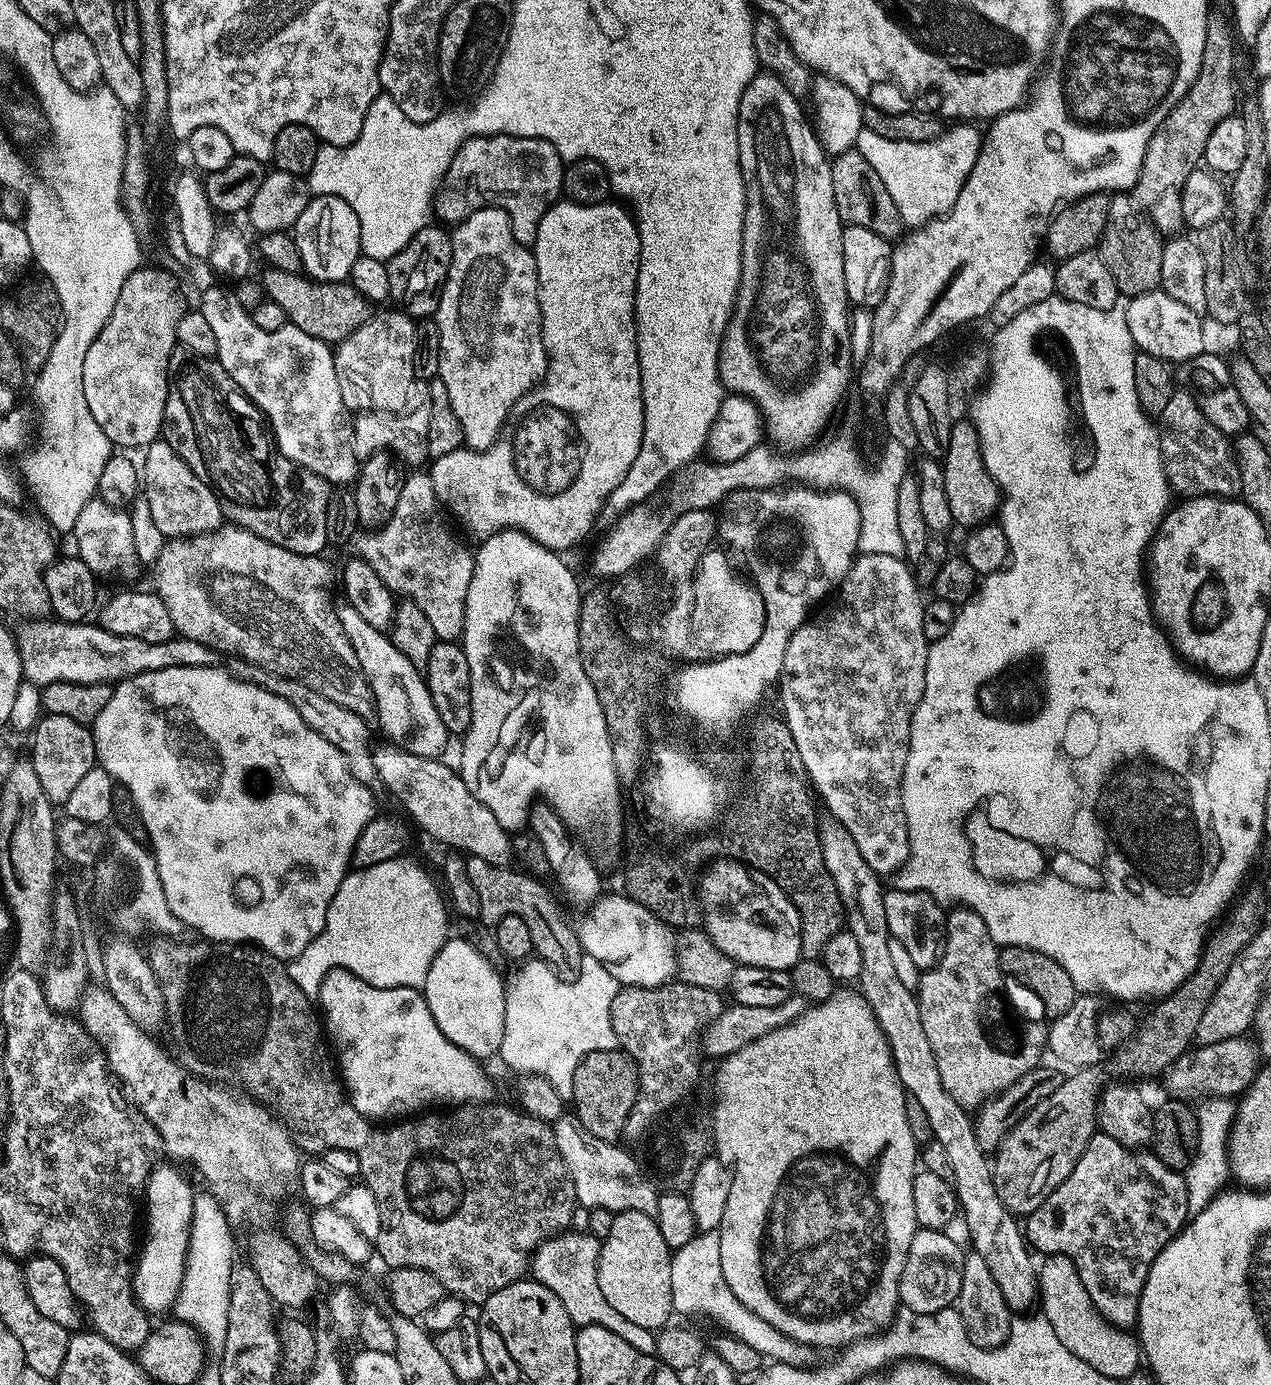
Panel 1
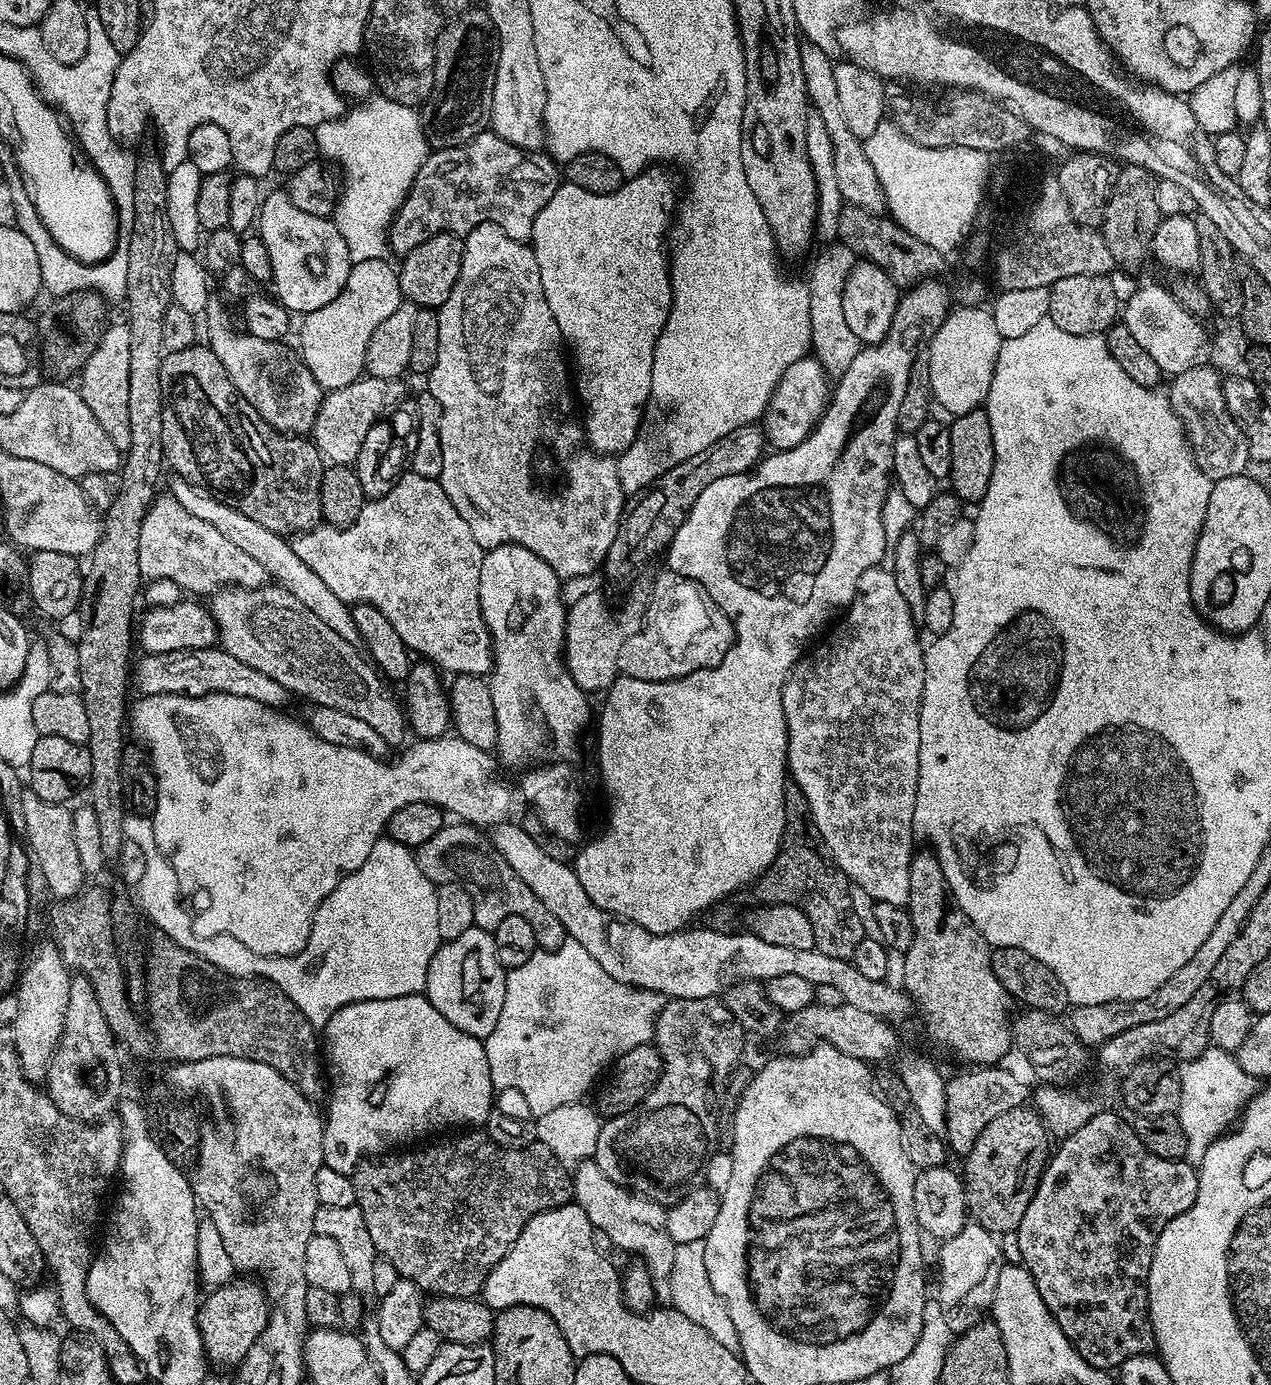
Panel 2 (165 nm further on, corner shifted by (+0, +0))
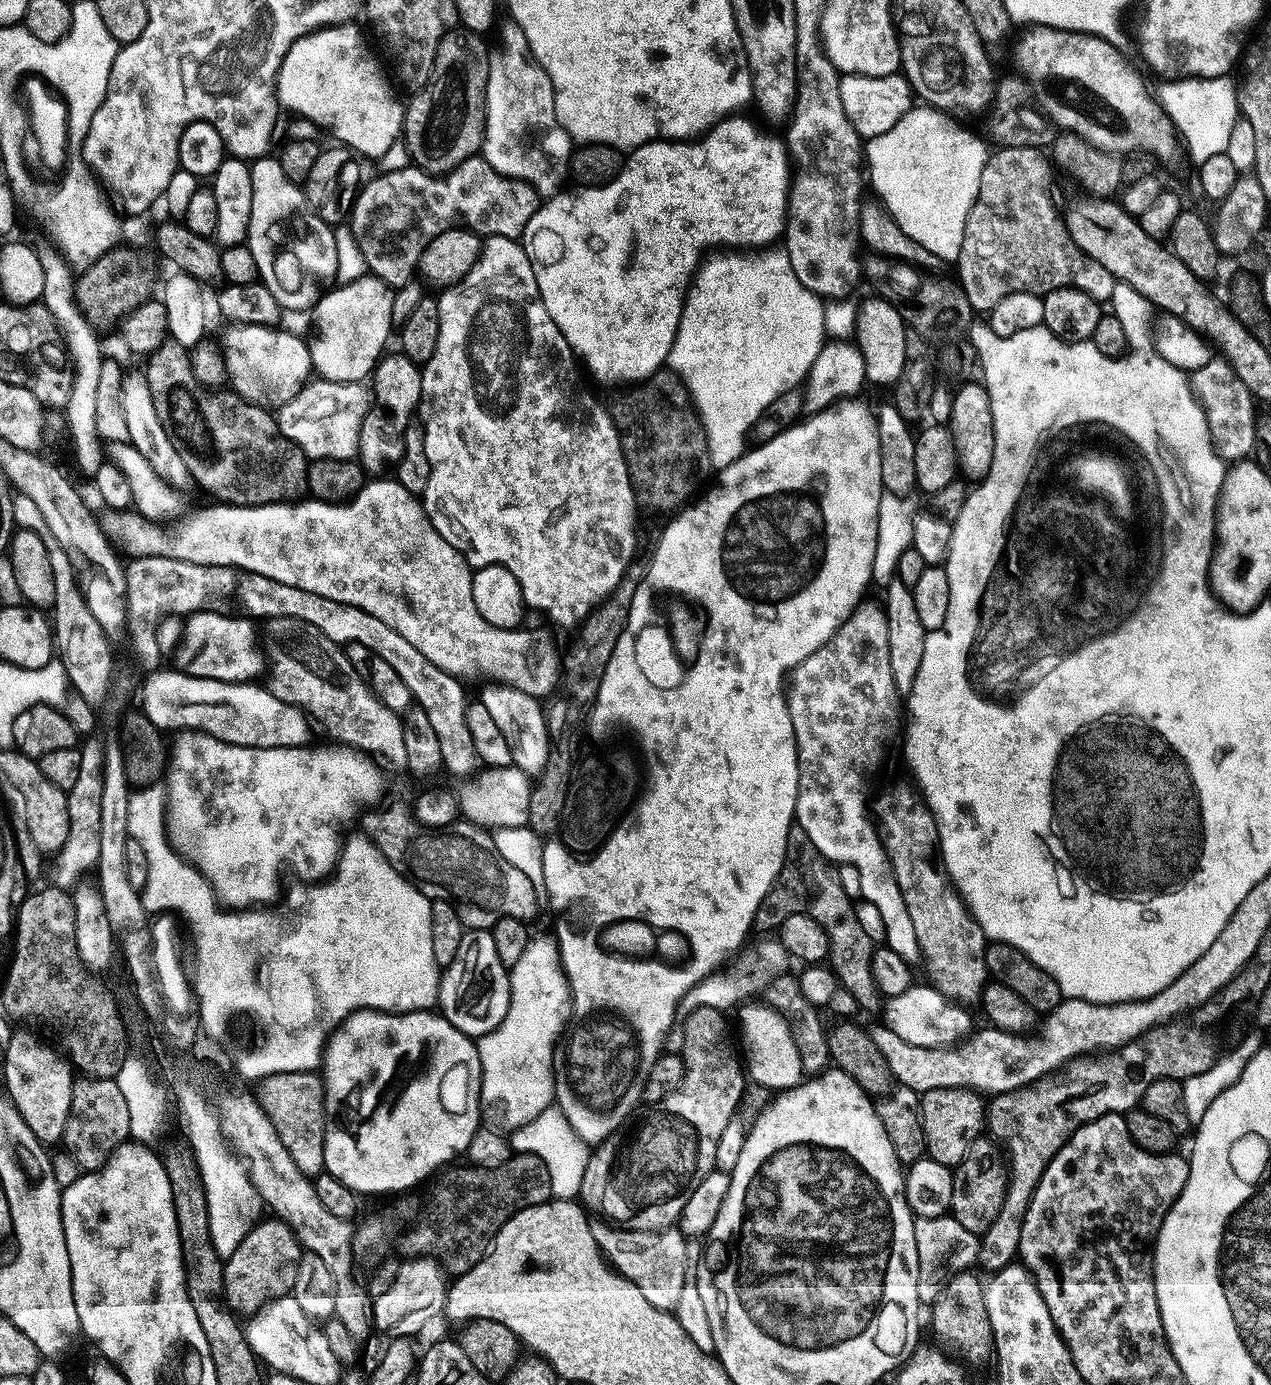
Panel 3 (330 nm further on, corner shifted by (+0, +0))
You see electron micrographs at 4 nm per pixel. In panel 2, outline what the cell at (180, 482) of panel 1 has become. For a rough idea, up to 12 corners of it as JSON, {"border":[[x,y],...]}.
{"border":[[157,495],[138,534],[145,581],[188,594],[266,580],[254,558]]}

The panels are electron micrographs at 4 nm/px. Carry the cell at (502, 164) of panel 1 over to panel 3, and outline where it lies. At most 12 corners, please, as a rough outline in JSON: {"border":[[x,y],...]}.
{"border":[[480,154],[431,176],[384,172],[357,191],[350,231],[393,289],[451,228],[523,237],[527,184]]}

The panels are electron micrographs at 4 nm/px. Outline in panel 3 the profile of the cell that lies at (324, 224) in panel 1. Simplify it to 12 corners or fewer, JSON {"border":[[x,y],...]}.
{"border":[[265,154],[246,246],[281,309],[311,309],[336,233]]}

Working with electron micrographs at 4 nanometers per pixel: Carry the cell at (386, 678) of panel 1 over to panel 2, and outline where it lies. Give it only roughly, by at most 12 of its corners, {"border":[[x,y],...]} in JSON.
{"border":[[173,475],[167,491],[210,522],[334,634],[360,644],[349,605],[291,543]]}

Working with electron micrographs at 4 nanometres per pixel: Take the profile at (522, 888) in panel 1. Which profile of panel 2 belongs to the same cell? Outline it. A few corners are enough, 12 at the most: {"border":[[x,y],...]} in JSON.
{"border":[[463,822],[414,855],[433,884],[457,884],[475,927],[521,916],[536,941],[566,939],[562,922],[514,874],[479,827]]}

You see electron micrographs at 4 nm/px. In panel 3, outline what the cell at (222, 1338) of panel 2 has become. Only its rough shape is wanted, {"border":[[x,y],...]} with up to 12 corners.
{"border":[[261,1219],[224,1260],[224,1283],[264,1302],[291,1293],[302,1245]]}

